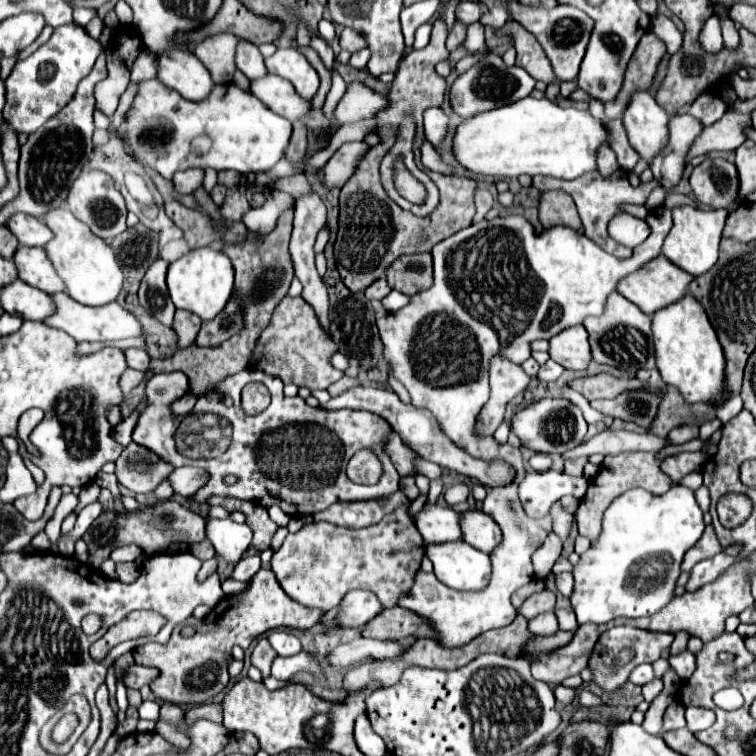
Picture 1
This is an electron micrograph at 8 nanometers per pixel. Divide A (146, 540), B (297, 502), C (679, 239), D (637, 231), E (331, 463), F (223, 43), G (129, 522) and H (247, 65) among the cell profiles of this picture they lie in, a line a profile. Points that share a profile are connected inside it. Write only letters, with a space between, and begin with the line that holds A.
A G
B E
C
D
F
H

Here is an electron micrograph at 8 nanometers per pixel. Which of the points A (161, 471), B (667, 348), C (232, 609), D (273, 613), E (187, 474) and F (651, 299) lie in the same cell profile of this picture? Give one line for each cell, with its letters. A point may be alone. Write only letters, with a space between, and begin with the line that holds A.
A
B
C D
E
F

